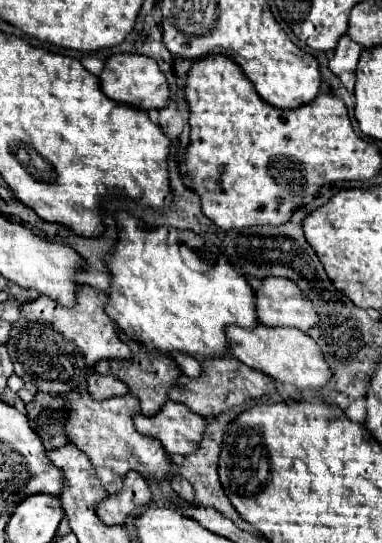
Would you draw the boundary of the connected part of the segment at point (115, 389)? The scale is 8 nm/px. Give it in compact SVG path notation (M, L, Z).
M95 372L87 380L87 394L95 400L105 400L111 396L121 396L127 392L127 386L121 380L109 374L101 376Z

